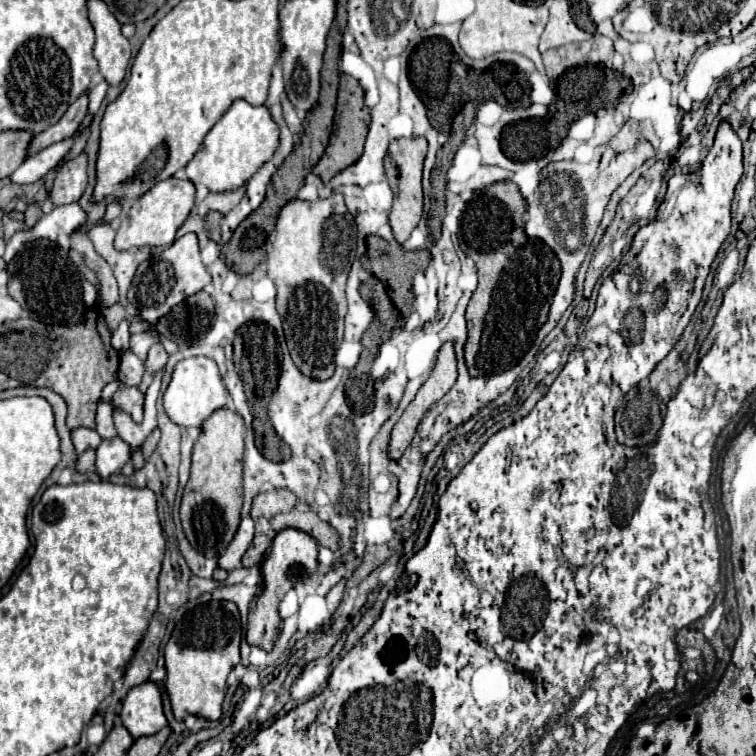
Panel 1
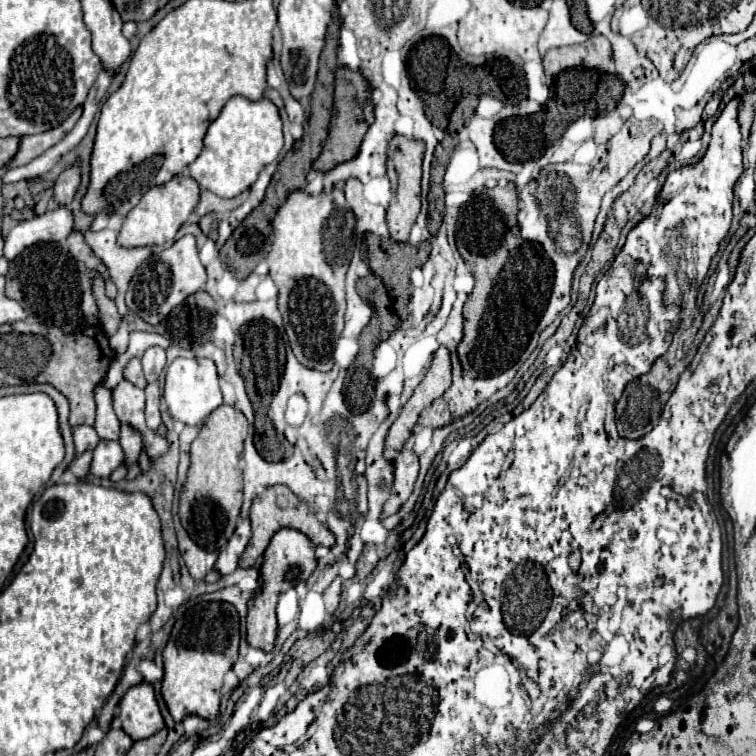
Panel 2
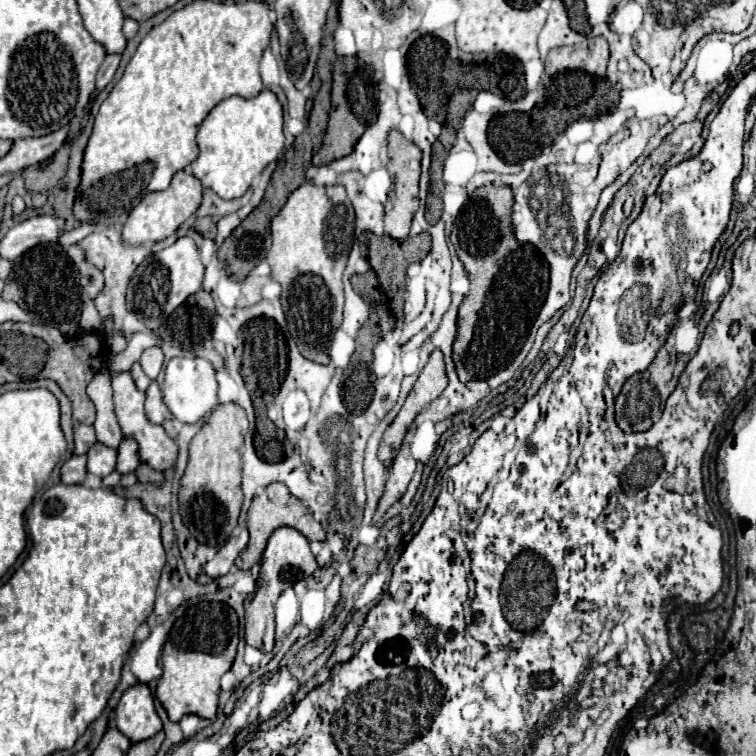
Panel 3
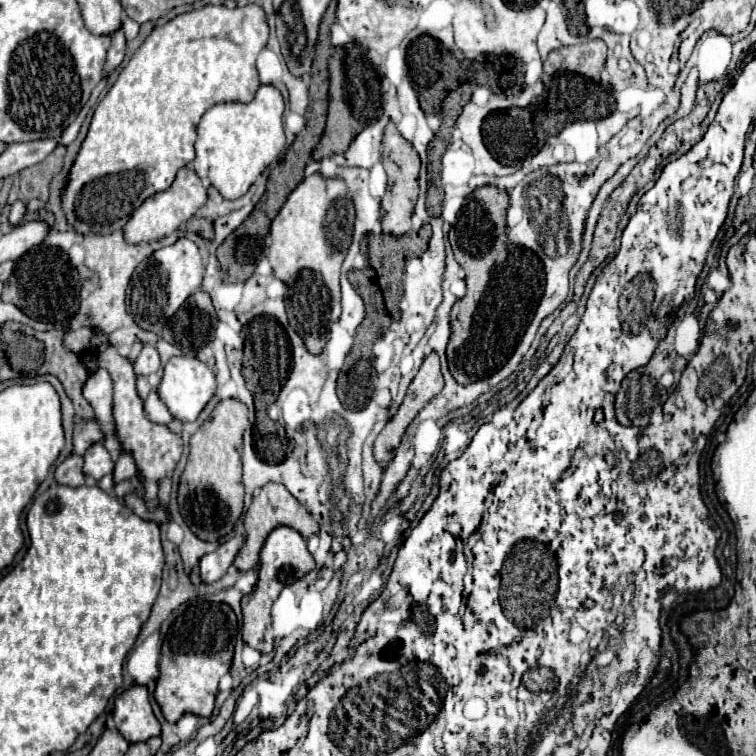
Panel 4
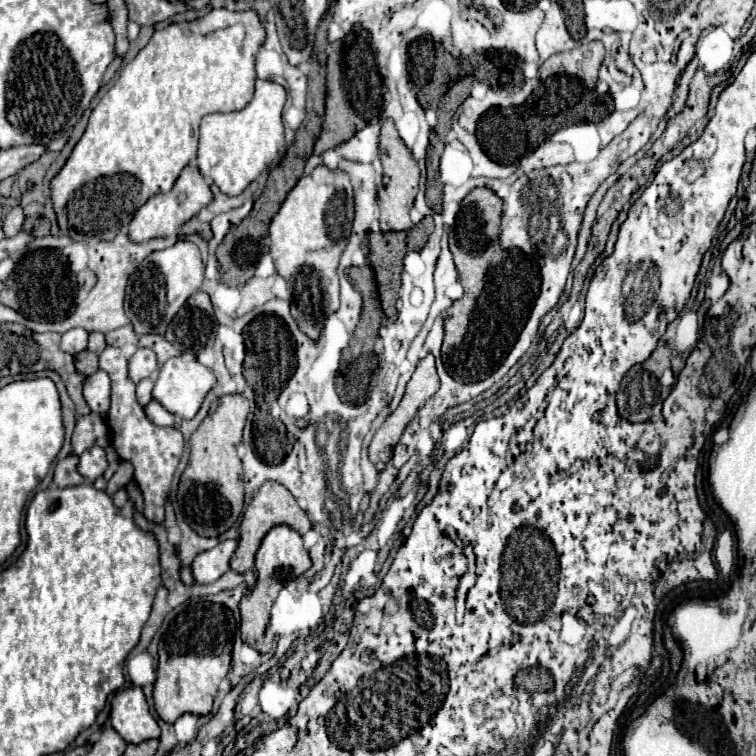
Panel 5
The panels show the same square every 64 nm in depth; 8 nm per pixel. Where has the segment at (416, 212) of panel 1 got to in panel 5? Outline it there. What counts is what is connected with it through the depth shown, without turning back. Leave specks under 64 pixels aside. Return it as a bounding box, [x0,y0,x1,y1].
[378,118,420,232]

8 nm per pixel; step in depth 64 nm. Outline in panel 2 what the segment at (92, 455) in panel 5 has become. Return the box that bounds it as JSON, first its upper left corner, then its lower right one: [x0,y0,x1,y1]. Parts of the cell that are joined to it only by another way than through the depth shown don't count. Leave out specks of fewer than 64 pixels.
[90,440,124,478]

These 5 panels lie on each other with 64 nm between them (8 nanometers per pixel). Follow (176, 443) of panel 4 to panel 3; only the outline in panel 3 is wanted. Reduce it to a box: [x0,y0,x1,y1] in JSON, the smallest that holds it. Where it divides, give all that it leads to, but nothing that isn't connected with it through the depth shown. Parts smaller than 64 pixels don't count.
[112,370,178,472]

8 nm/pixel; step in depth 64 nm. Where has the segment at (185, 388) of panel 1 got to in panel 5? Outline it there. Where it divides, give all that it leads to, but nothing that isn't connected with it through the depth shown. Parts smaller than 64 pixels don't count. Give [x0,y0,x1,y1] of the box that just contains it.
[152,356,216,418]

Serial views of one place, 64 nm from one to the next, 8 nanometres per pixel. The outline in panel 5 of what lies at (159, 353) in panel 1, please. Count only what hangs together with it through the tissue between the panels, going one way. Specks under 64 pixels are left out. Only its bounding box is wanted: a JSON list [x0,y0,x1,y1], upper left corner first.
[128,348,156,384]

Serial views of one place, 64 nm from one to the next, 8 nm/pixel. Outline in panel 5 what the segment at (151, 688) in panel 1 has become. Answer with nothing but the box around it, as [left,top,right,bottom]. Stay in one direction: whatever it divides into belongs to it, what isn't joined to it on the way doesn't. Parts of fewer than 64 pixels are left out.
[110,686,160,744]

